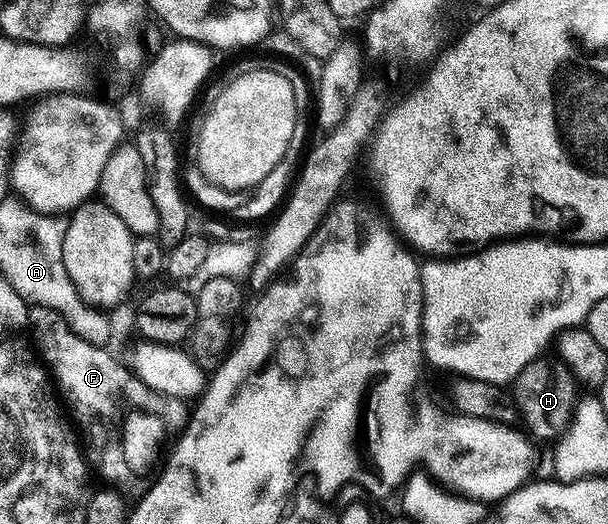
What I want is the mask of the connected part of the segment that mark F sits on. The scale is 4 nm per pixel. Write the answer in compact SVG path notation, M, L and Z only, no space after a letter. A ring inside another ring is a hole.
M32 306L27 313L27 326L30 338L33 340L34 350L37 352L43 366L47 368L50 378L53 380L54 386L57 388L58 394L61 396L62 402L77 428L78 434L82 435L84 431L87 431L87 434L81 437L81 443L83 447L91 443L91 454L85 457L88 464L94 470L96 467L107 478L104 480L115 481L111 479L124 477L125 470L120 435L122 433L123 418L129 411L129 405L135 408L139 403L147 403L147 409L148 407L159 407L159 411L163 411L163 403L159 403L159 399L155 399L155 391L148 390L147 386L133 374L124 362L120 361L118 363L110 355L110 350L107 347L98 347L89 341L85 341L85 337L77 337L77 333L73 333L73 329L67 326L65 317L61 313L49 307ZM95 399L99 399L100 411L95 411Z

